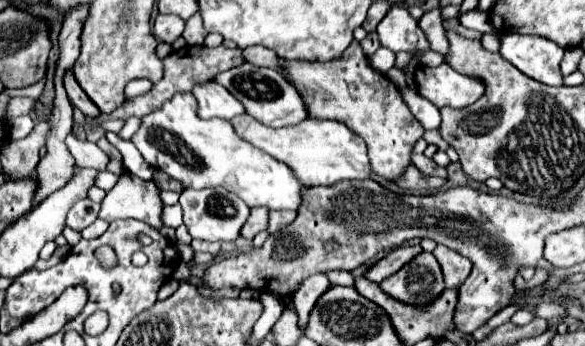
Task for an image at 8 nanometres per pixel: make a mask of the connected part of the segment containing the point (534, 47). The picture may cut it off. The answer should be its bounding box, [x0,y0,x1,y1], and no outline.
[500,33,564,86]

